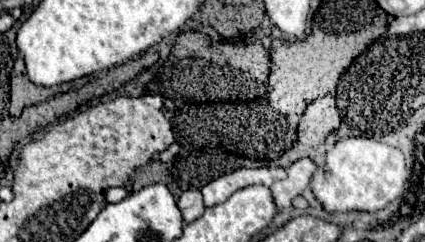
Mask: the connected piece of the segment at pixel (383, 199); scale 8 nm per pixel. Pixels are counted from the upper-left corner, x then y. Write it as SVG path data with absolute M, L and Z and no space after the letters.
M349 137L339 139L337 145L327 153L327 163L311 179L311 191L327 213L375 213L395 201L405 191L407 181L409 169L399 149L367 137Z

